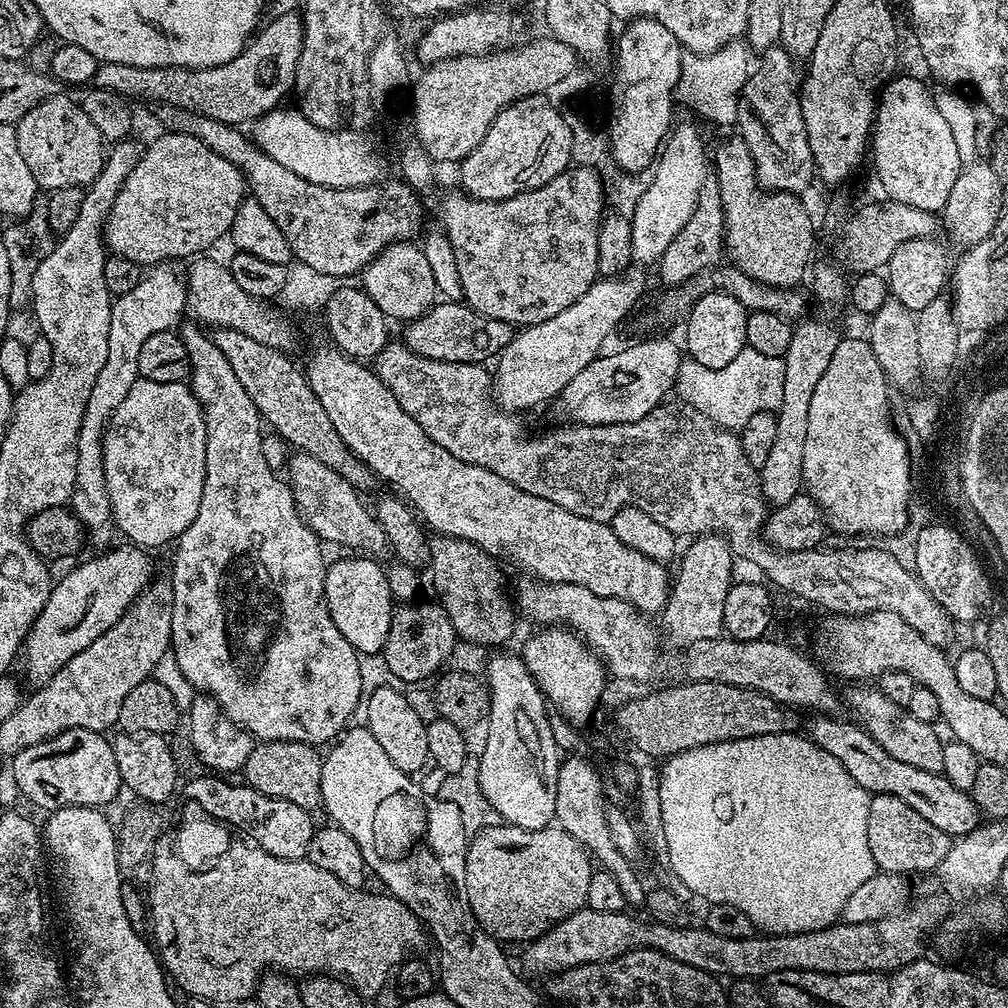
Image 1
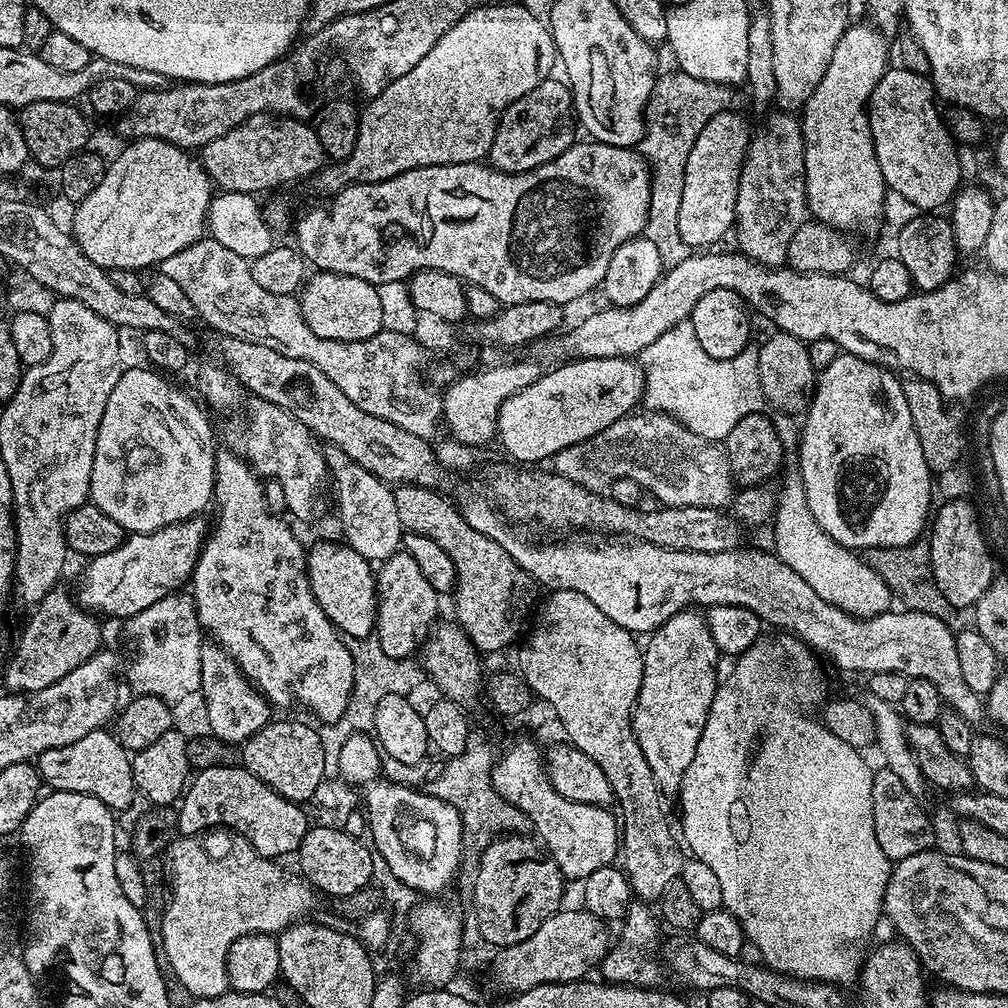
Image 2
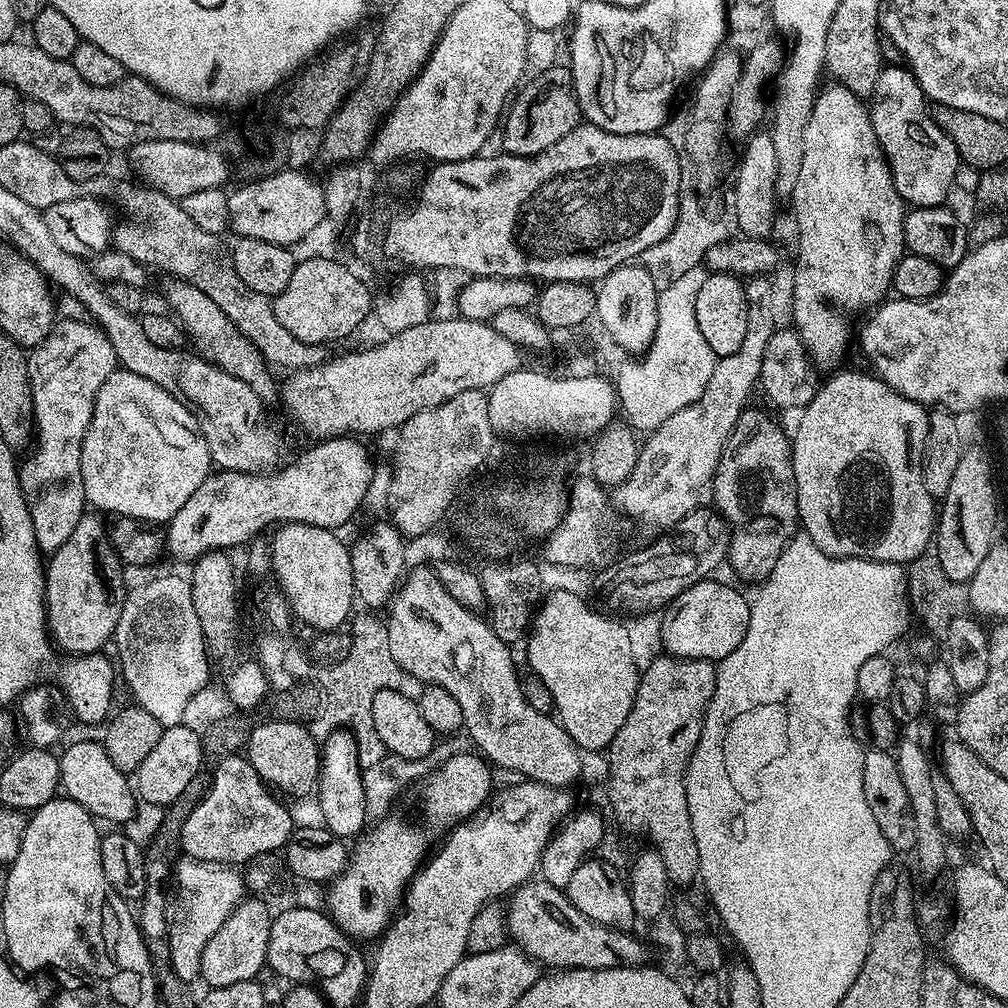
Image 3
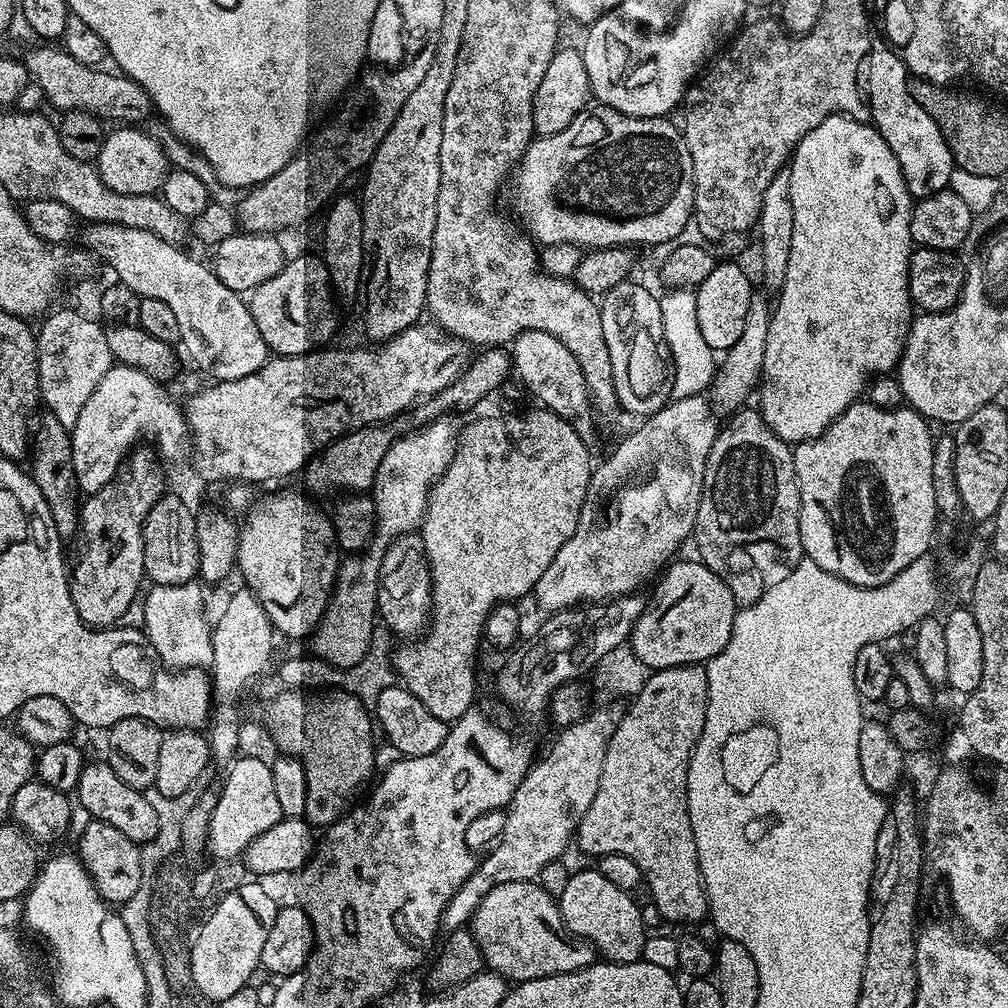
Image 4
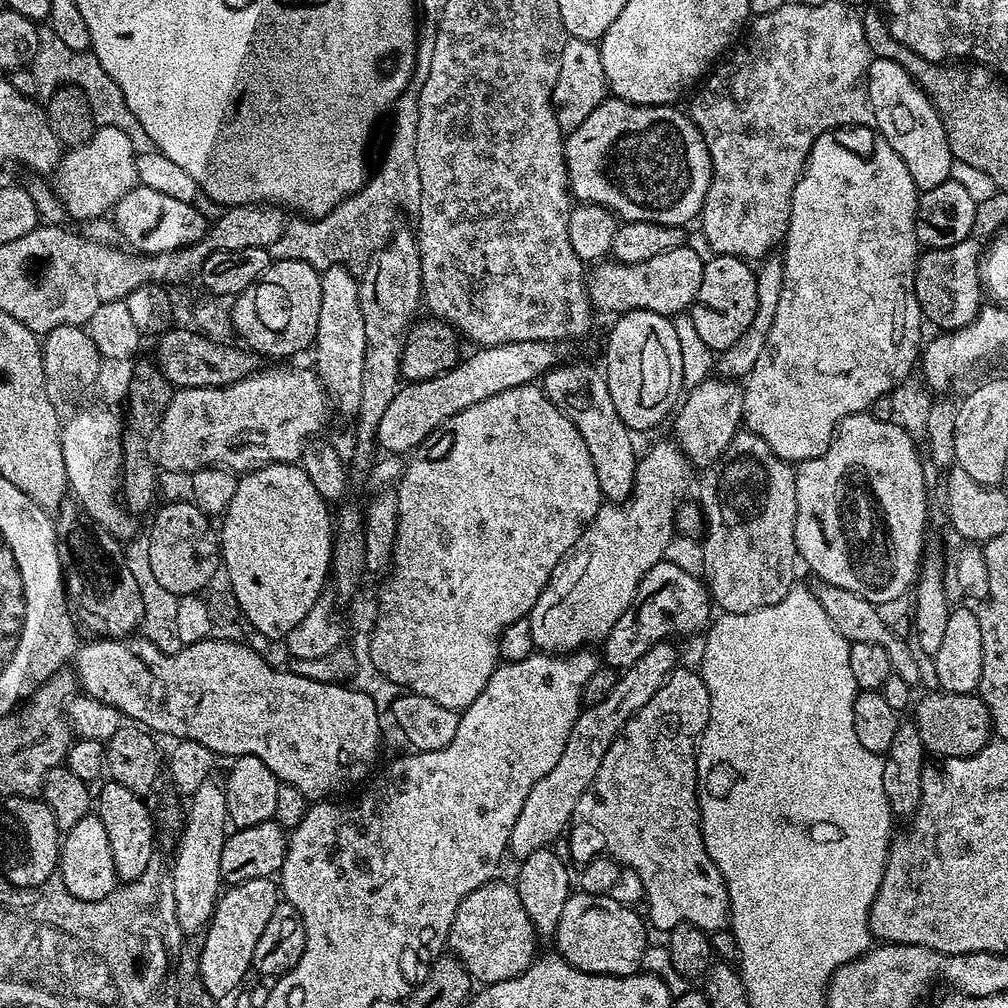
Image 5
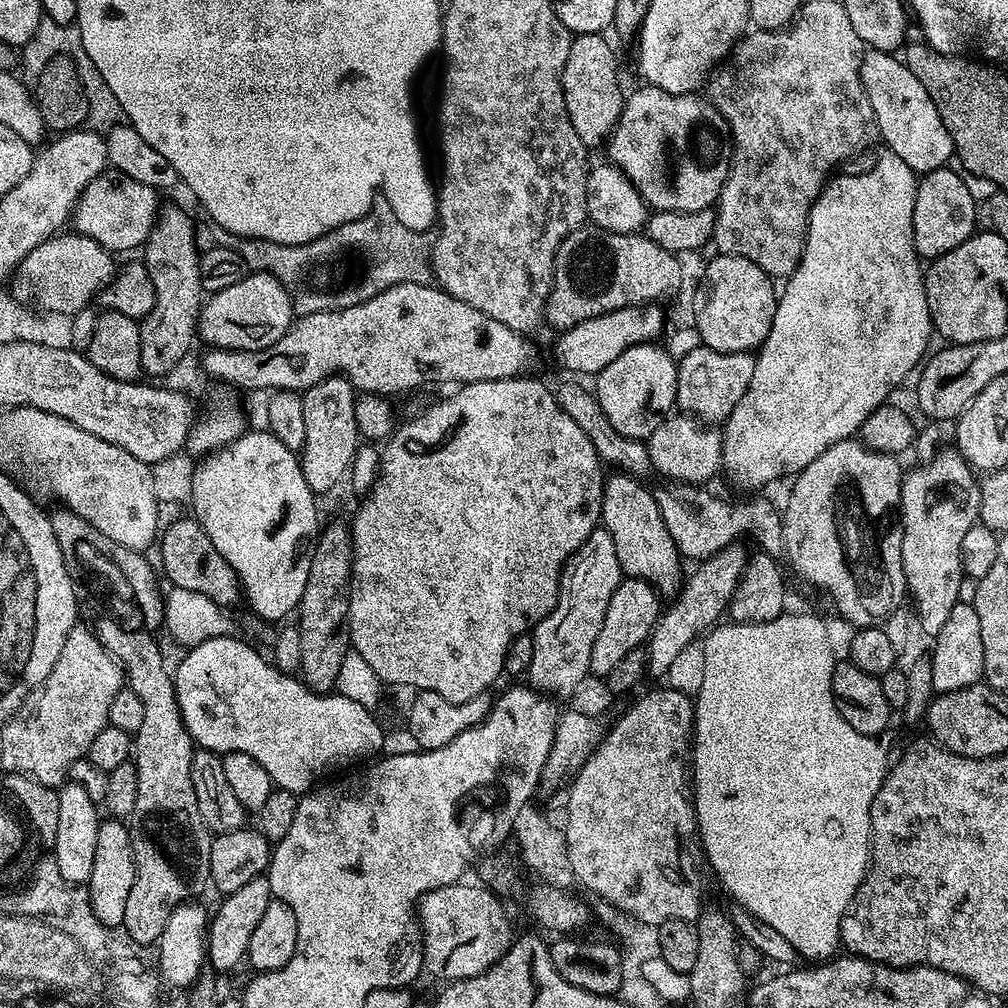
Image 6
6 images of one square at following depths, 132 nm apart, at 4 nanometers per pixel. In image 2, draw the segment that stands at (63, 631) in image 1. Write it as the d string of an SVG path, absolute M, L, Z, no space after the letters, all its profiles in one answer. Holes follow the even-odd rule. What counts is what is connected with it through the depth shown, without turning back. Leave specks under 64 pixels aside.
M203 515L192 516L162 530L137 532L125 538L118 550L91 557L80 576L80 590L76 592L79 605L101 617L127 618L159 599L179 593L189 583L200 549L208 539L210 524L204 519Z

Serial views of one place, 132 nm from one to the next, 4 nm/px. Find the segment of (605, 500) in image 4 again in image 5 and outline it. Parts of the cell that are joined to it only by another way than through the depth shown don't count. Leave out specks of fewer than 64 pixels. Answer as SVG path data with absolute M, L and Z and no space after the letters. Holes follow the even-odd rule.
M668 440L658 441L645 456L643 453L637 459L636 481L631 496L623 502L601 503L598 514L594 514L586 530L578 538L576 547L571 548L568 555L560 559L558 566L554 566L547 586L526 617L539 651L563 654L599 645L610 634L614 622L618 622L618 618L626 614L642 578L646 578L648 571L658 561L665 559L667 552L664 551L672 536L674 537L676 510L685 499L684 491L688 488L688 468L690 469L690 461L680 445Z

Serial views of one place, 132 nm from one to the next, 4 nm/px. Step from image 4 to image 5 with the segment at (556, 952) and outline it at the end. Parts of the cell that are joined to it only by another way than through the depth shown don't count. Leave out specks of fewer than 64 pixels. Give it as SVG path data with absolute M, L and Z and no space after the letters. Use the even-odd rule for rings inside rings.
M496 883L483 884L462 898L448 935L451 955L460 959L480 986L506 982L522 974L538 955L538 933L530 922L530 914L526 914L526 906L522 906L522 898L518 898L515 883Z

